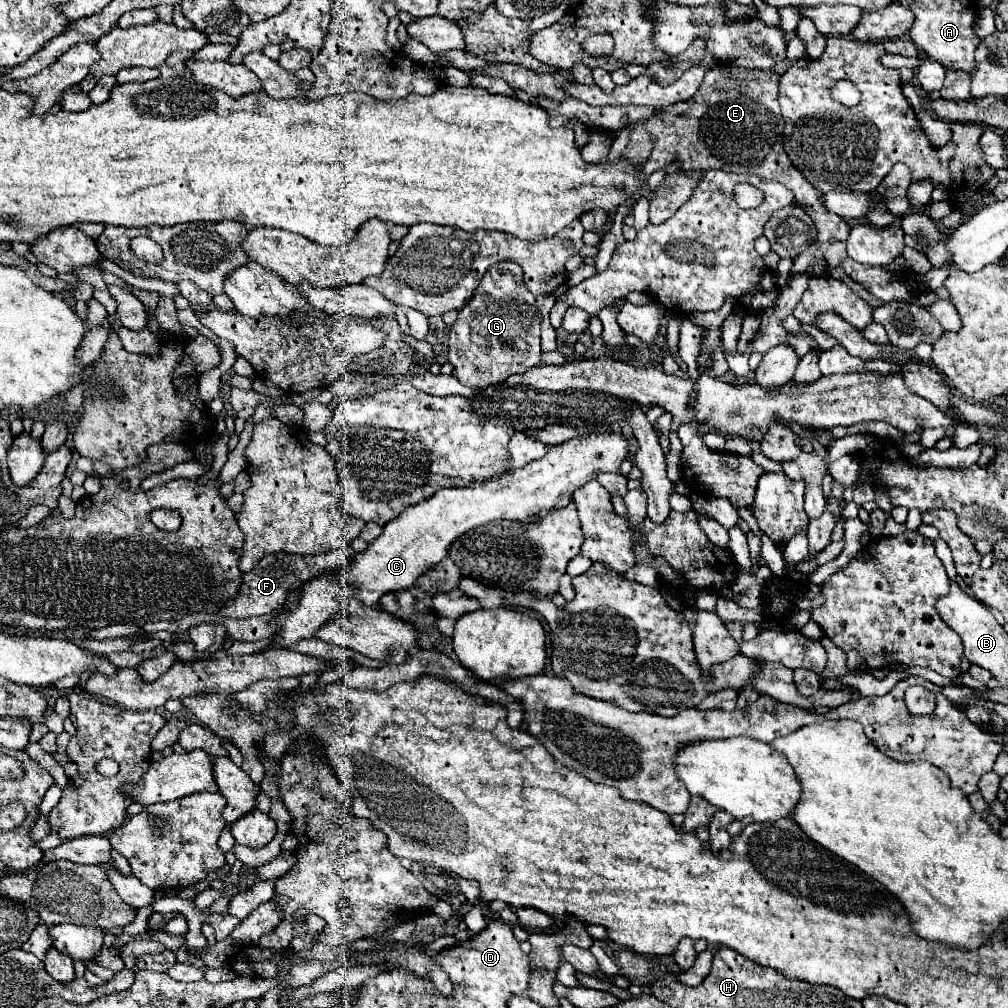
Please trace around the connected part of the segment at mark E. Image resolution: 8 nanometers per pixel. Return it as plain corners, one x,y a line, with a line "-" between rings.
768,69
766,81
752,79
746,83
724,83
726,87
722,91
716,91
716,83
702,83
692,99
660,109
660,115
648,119
648,123
632,123
630,141
622,157
636,163
636,167
644,167
646,175
678,161
682,171
722,169
732,173
754,173
760,179
784,183
794,193
796,203
812,217
818,231
816,243
794,259
792,271
802,273
812,265
812,275
828,276
846,258
850,229
842,217
824,209
818,191
800,175
800,171
796,171
784,151
784,119
778,107
778,79
780,75

